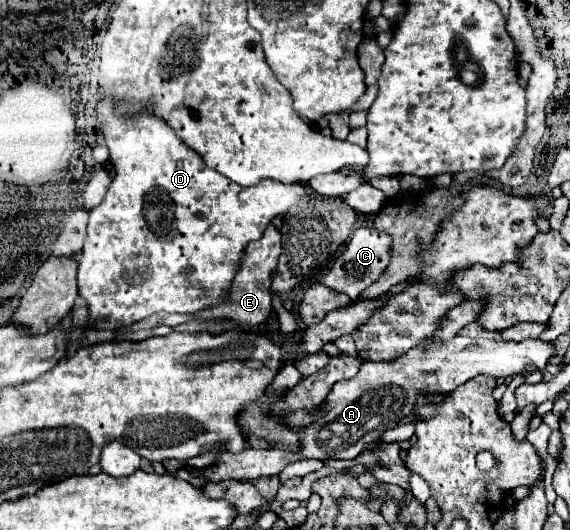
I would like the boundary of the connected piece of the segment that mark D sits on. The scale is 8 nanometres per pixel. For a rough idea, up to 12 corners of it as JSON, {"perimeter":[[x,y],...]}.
{"perimeter":[[147,109],[95,111],[95,327],[197,313],[313,189],[235,185]]}

